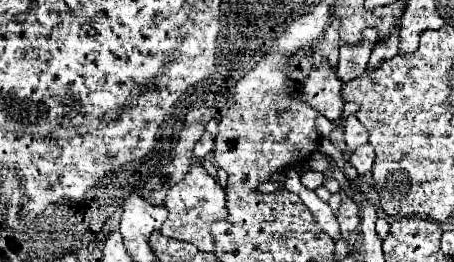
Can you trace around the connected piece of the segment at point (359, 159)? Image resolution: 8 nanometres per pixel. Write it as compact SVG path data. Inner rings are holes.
M365 144L365 146L357 148L357 150L351 154L351 158L349 158L351 166L355 166L359 174L367 174L367 172L371 172L371 168L373 168L373 160L375 160L375 152L373 152L371 144Z

